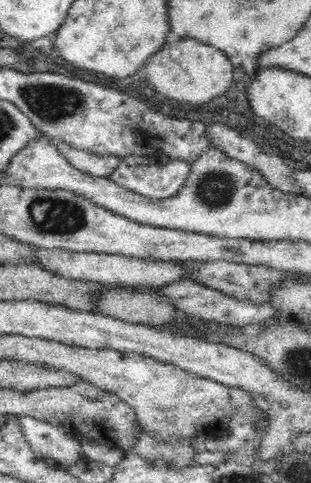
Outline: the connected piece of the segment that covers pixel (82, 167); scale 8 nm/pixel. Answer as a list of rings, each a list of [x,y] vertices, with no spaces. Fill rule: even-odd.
[[[68,143],[61,145],[61,152],[76,167],[78,173],[87,174],[95,178],[110,179],[111,174],[118,168],[121,160],[125,157],[120,155],[91,153],[85,149],[75,149]]]

